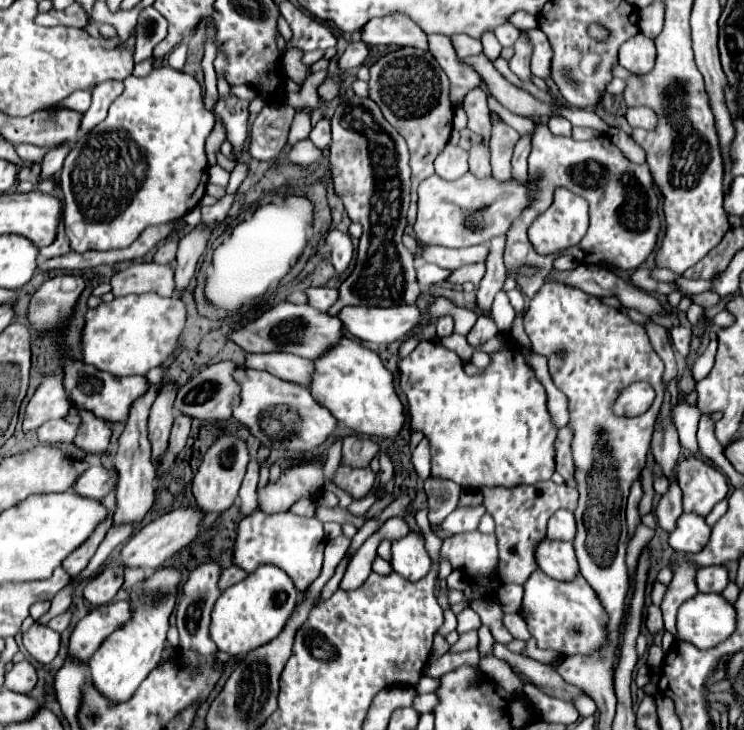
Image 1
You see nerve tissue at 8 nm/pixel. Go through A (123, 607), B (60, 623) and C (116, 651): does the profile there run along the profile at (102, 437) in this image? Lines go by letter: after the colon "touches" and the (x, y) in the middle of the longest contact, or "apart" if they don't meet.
A: apart
B: apart
C: apart

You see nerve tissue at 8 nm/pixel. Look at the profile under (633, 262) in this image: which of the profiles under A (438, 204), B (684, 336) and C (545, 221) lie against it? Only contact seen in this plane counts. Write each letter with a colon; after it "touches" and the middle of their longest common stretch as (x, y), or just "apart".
A: touches (521, 212)
B: apart
C: touches (548, 208)

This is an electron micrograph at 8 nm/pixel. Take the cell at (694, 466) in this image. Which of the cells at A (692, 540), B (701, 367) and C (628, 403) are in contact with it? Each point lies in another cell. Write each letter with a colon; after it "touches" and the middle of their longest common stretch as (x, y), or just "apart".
A: touches (694, 513)
B: apart
C: apart

